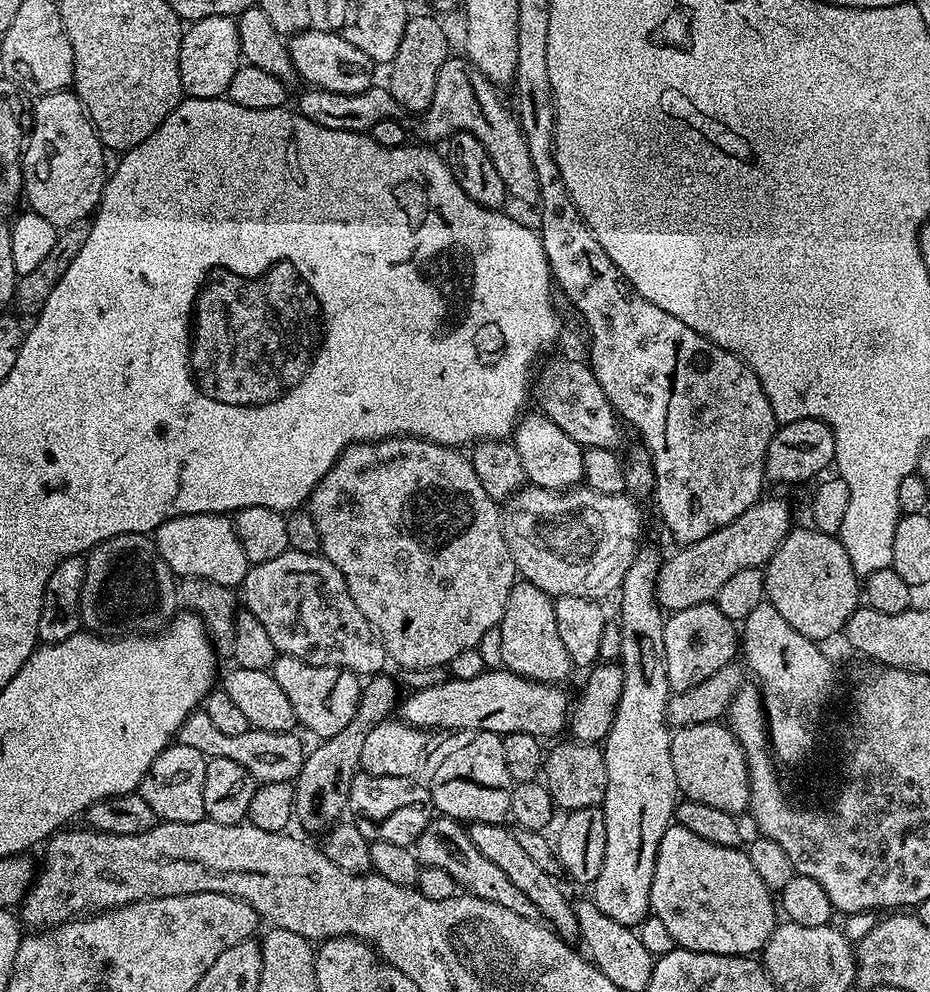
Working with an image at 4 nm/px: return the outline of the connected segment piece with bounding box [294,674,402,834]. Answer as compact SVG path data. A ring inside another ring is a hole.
M373 674L363 681L360 689L360 701L358 710L346 726L346 730L338 730L338 734L323 737L316 749L309 751L304 758L302 770L297 774L294 787L296 789L295 819L308 832L323 833L341 819L340 811L343 813L348 806L348 795L350 794L350 782L358 771L362 745L366 742L366 734L374 730L376 724L389 719L388 712L397 707L402 692L397 681L388 677L388 674Z

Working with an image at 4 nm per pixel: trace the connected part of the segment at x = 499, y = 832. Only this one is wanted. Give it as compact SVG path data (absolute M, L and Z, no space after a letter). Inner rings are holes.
M468 824L467 829L470 842L474 842L474 846L478 846L478 850L498 866L498 870L503 870L506 878L510 878L510 882L514 882L514 886L518 886L518 890L522 890L522 894L530 898L530 902L534 902L537 915L546 921L547 927L561 940L569 942L580 940L578 918L572 909L573 901L568 900L567 894L556 885L557 877L546 874L542 866L537 866L528 857L526 849L518 843L515 831L511 827L508 829L504 824Z

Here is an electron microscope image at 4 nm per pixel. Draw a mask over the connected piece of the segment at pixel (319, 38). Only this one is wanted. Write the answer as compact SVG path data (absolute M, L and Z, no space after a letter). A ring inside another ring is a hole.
M313 26L304 32L298 32L287 41L287 46L297 77L301 81L304 79L305 85L322 90L334 90L338 94L358 94L373 87L374 61L362 54L358 46L346 42L346 38L327 27Z

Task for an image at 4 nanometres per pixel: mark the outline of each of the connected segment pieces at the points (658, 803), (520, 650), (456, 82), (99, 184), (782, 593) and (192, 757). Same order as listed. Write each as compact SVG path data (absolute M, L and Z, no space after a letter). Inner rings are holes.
M648 546L637 552L630 570L626 570L626 578L620 583L620 617L618 623L622 634L622 650L619 665L624 671L622 678L622 694L618 702L618 710L614 714L614 722L610 726L608 736L602 741L602 751L606 762L606 798L602 805L606 822L606 858L602 858L602 870L595 884L591 885L590 896L602 914L614 918L622 926L635 929L650 915L650 886L654 882L654 866L658 854L658 842L662 842L662 834L674 822L678 803L678 789L674 778L674 762L670 762L670 746L672 732L668 723L668 675L666 674L666 658L664 657L664 621L665 609L656 600L656 583L662 556Z
M517 579L510 590L510 598L506 598L506 610L500 619L499 628L502 634L502 665L507 671L518 674L527 680L537 680L543 684L559 685L560 680L574 672L570 654L566 654L566 645L558 635L558 620L554 618L554 600L548 593L538 590L530 581Z
M449 55L446 62L442 62L442 70L438 70L438 82L434 82L434 98L430 98L430 106L425 112L419 113L420 136L421 141L436 142L432 140L447 141L449 136L456 132L469 132L486 146L486 154L490 154L490 162L498 166L498 174L508 184L508 196L511 199L521 200L524 204L532 206L540 203L540 187L538 186L538 174L534 170L534 162L530 162L530 146L526 146L526 138L522 134L522 126L516 118L516 113L508 104L499 96L497 85L491 84L488 79L476 69L471 62L463 55Z
M75 91L51 92L35 101L36 109L32 112L32 133L27 133L26 143L22 148L22 163L24 166L23 199L28 199L27 207L31 211L42 214L46 222L63 230L71 224L87 221L100 207L100 199L106 183L106 168L104 172L104 155L106 149L96 137L92 121L88 119L82 102L76 97Z
M811 526L793 527L792 531L788 533L788 536L782 542L782 546L778 546L778 550L770 559L764 568L764 595L767 603L774 606L774 610L778 610L778 614L782 614L782 618L786 618L786 622L790 622L790 626L794 626L794 630L798 630L798 634L802 634L806 638L817 642L825 642L831 636L839 637L843 633L846 622L850 617L855 614L856 609L861 607L862 604L862 580L861 577L856 575L854 566L852 565L852 554L848 547L843 542L843 539L839 535L831 536L830 534L822 534L817 528Z
M173 742L154 758L150 770L138 789L140 796L146 798L150 810L164 822L198 822L205 819L204 787L206 786L206 766L208 760L198 750Z

